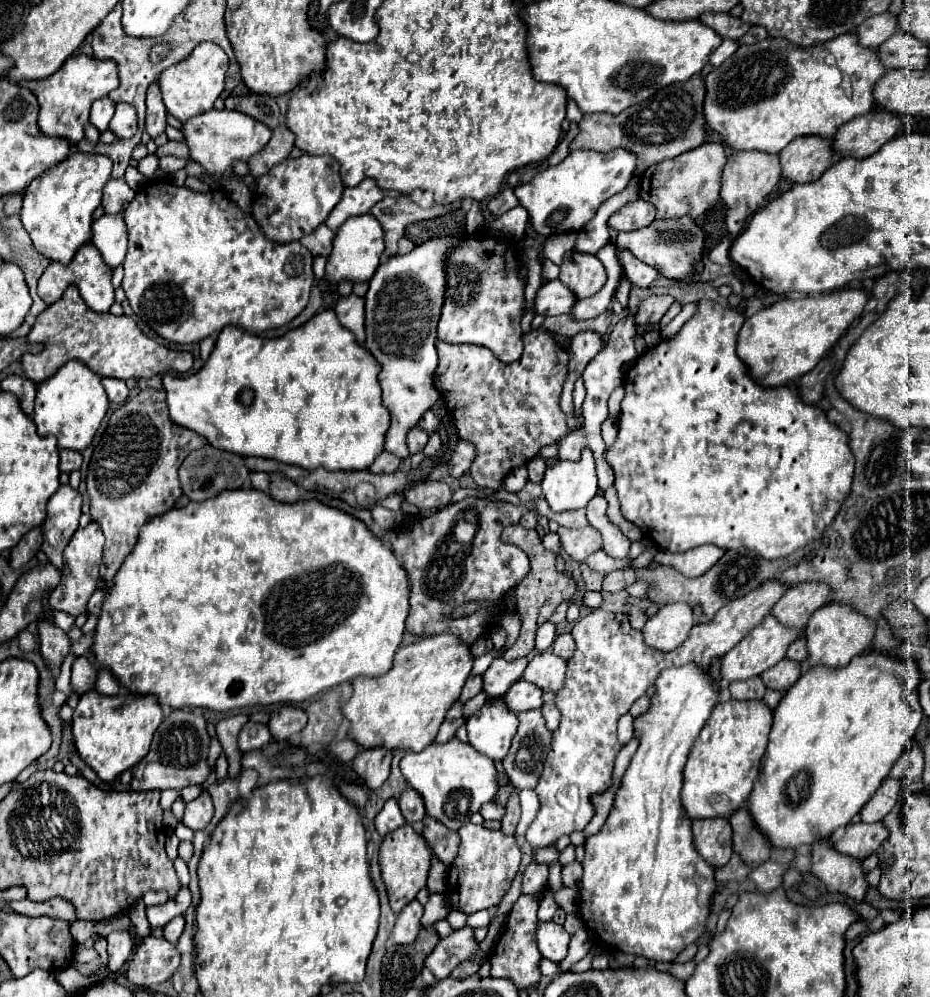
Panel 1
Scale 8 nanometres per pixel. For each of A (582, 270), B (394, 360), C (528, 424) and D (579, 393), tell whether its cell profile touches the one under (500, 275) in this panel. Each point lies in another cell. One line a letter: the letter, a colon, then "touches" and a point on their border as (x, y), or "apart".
A: apart
B: touches (444, 286)
C: touches (488, 348)
D: apart

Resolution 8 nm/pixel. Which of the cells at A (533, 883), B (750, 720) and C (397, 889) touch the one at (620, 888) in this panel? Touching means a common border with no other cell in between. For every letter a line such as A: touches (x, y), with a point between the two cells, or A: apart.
A: apart
B: touches (686, 763)
C: apart

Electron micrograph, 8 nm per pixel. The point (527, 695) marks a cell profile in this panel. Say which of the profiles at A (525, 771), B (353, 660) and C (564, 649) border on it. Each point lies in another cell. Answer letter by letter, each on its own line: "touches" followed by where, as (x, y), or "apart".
A: touches (528, 709)
B: apart
C: apart

